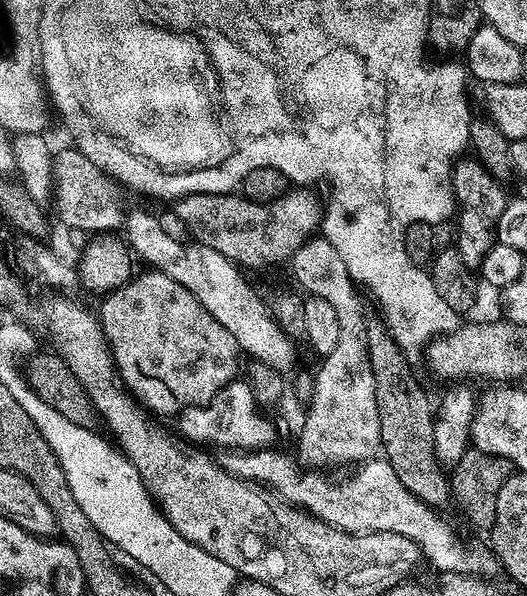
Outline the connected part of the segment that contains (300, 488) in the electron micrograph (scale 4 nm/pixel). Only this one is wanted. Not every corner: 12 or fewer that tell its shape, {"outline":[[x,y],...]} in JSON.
{"outline":[[274,450],[225,468],[346,533],[389,531],[445,575],[491,564],[386,459],[333,485]]}

